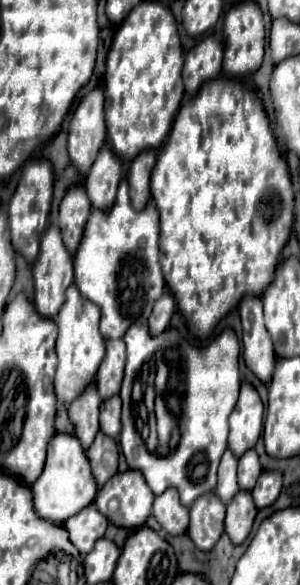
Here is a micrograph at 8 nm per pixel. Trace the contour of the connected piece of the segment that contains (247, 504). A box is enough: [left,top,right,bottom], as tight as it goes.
[226,489,258,543]

